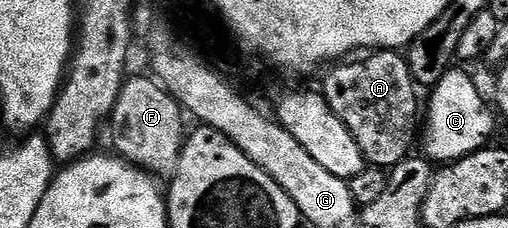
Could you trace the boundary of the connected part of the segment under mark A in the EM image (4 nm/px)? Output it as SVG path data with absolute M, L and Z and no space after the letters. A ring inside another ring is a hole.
M375 50L364 56L367 56L364 60L352 59L328 67L321 91L333 114L341 118L349 134L353 134L357 146L361 146L364 161L368 165L390 170L408 159L412 155L411 147L414 144L416 147L417 129L421 124L420 93L406 59L398 51Z

